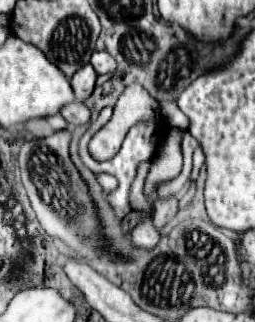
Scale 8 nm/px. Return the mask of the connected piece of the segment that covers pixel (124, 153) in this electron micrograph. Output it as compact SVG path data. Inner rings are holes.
M108 106L108 108L104 108L104 110L100 112L98 120L96 120L94 124L90 124L88 132L86 132L86 134L82 136L82 140L80 140L80 158L82 158L82 162L84 162L88 168L92 168L92 172L106 172L106 174L114 174L114 176L118 178L120 186L118 186L118 188L116 188L108 198L110 198L110 204L114 206L116 214L122 218L122 212L128 212L128 206L130 206L130 204L128 204L128 192L130 192L130 184L132 184L132 180L134 180L134 176L136 176L138 164L140 164L140 162L146 162L146 160L152 160L154 150L156 150L156 146L158 146L158 140L160 140L160 136L162 136L162 128L160 128L160 126L156 126L154 134L150 134L150 126L144 126L144 124L134 126L134 128L130 130L128 138L124 140L124 144L122 144L120 152L118 152L114 158L106 160L106 162L98 162L98 160L94 160L94 158L90 156L90 152L88 152L88 142L90 142L90 138L94 136L94 132L96 132L98 128L102 128L102 126L110 120L110 116L112 116L112 108Z

